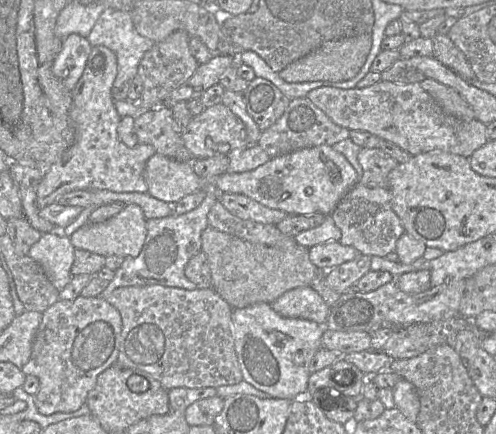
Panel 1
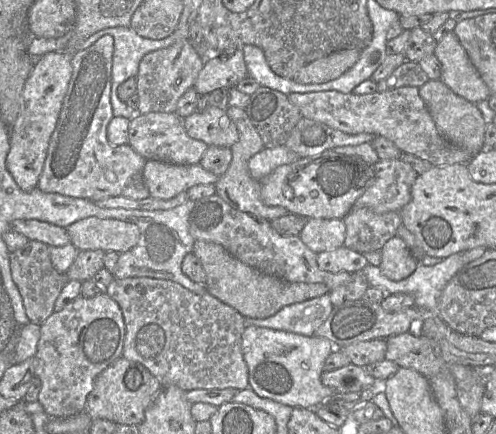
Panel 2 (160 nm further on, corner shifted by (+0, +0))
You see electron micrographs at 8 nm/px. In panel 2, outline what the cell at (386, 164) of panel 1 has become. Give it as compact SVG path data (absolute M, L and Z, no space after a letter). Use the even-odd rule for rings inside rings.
M379 159L374 170L374 181L356 200L353 208L368 208L376 213L399 212L411 200L411 189L418 174L400 159Z

